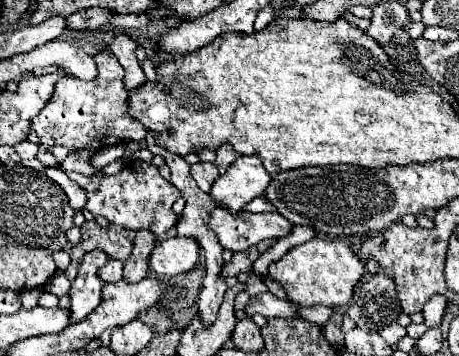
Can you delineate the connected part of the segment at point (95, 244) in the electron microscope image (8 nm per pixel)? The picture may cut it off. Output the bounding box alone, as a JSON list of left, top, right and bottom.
[65,219,135,281]

